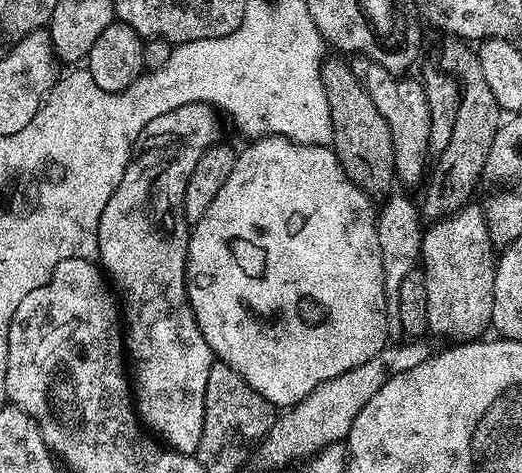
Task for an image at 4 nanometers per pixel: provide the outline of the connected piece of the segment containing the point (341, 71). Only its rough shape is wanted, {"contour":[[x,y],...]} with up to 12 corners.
{"contour":[[343,57],[323,60],[331,147],[348,181],[386,196],[389,125]]}

